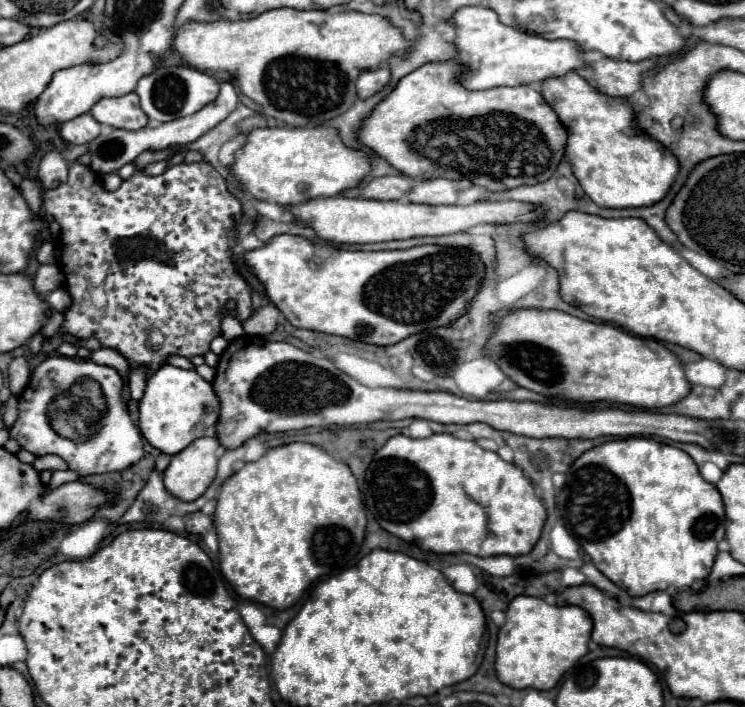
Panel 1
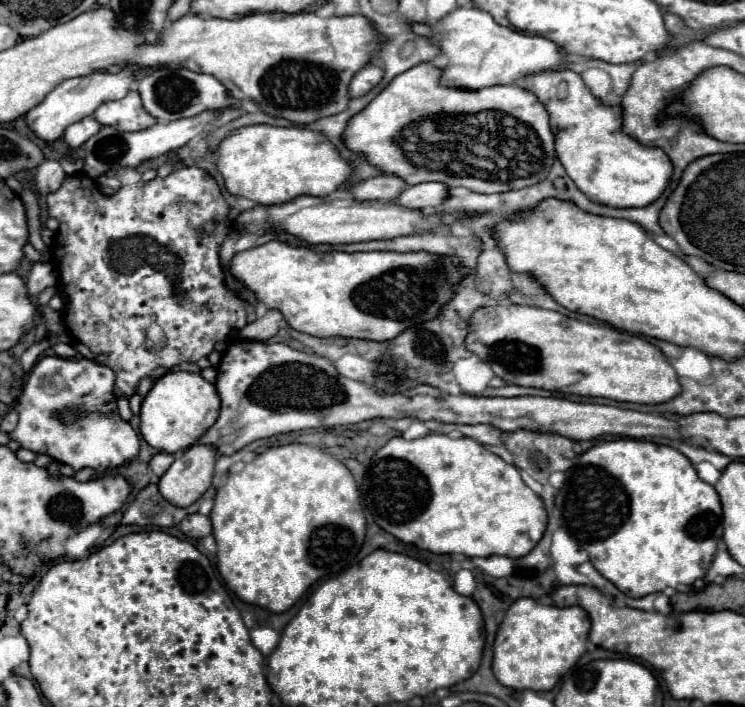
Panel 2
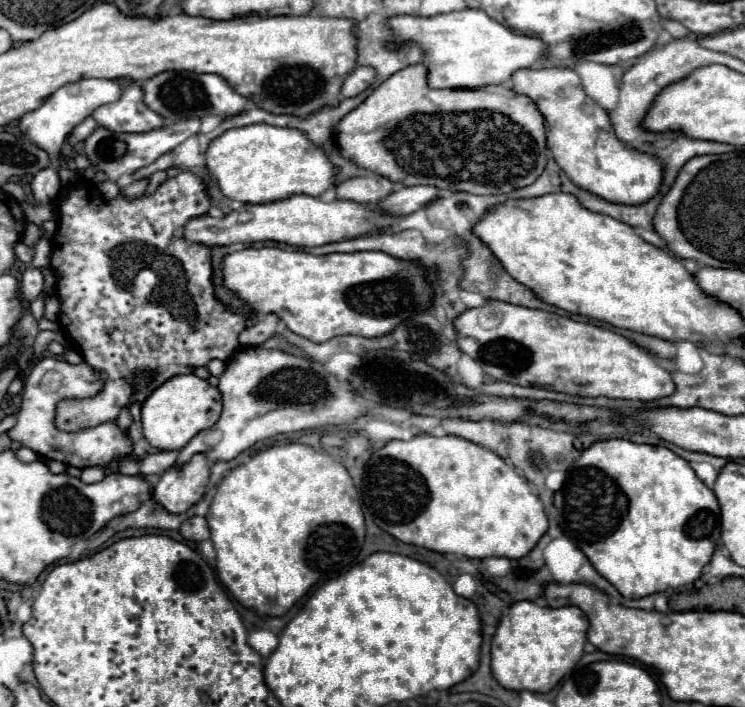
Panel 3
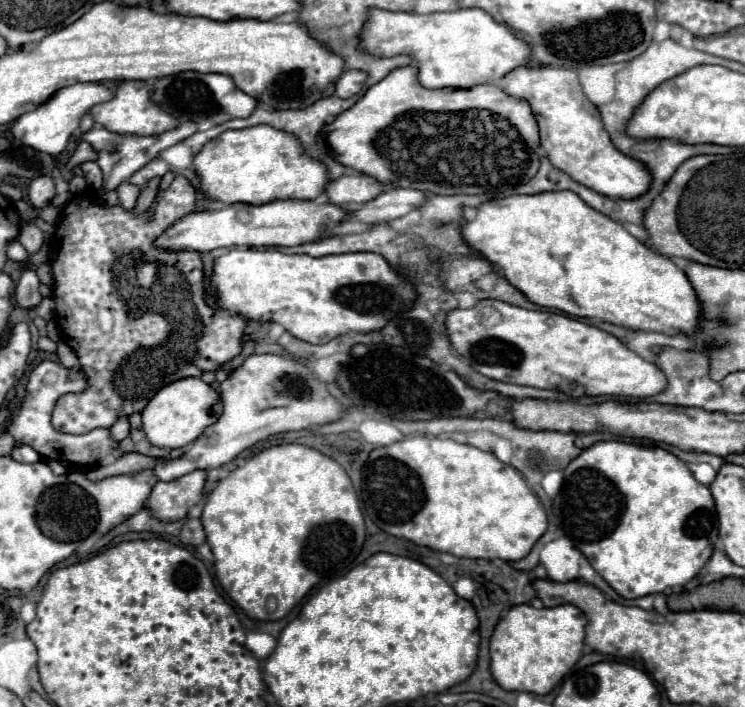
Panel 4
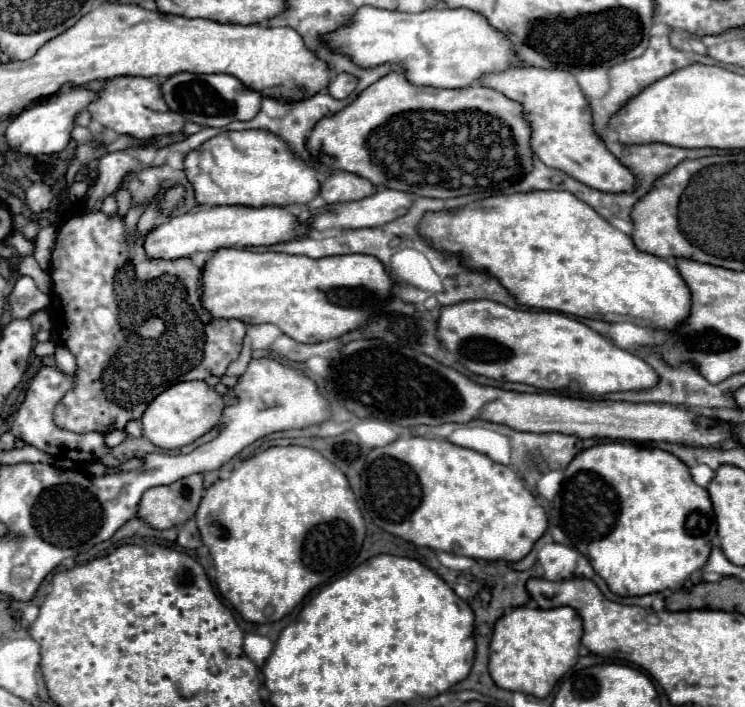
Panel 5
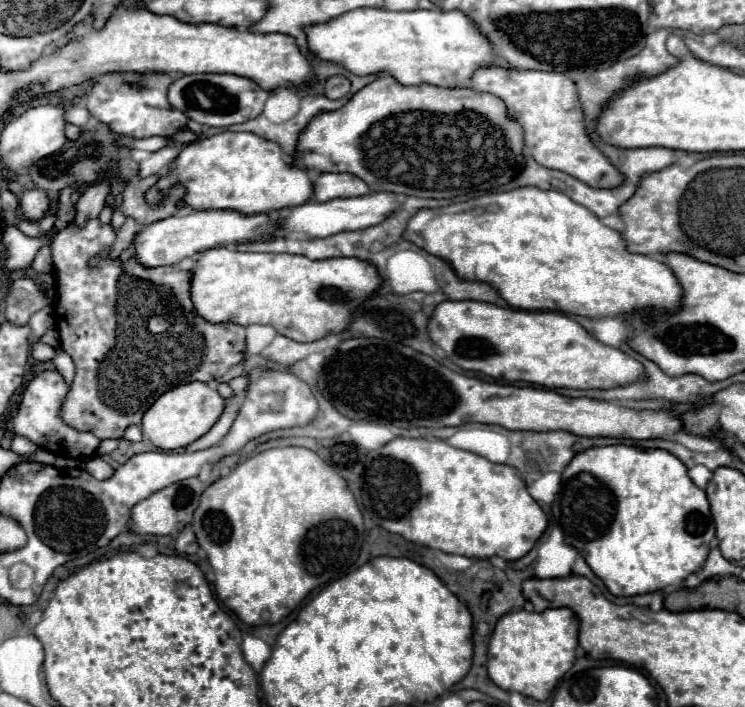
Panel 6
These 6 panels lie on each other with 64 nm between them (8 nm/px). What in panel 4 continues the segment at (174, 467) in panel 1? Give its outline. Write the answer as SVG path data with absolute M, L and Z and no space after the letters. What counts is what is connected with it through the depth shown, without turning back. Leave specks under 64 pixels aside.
M194 470L188 476L172 482L158 482L146 500L146 508L160 522L182 520L186 518L188 510L200 502L204 480L206 472Z

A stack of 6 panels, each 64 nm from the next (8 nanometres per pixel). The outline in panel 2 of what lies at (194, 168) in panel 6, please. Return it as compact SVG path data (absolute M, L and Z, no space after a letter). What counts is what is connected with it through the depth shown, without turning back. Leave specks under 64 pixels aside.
M244 126L222 140L218 150L212 152L212 162L222 174L224 186L230 194L264 206L282 204L302 194L326 196L342 186L352 172L326 136L302 126Z

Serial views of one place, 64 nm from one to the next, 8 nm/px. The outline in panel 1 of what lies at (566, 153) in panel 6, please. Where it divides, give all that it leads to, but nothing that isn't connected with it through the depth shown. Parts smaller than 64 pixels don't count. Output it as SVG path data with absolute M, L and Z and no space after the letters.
M576 72L542 80L540 94L552 106L560 124L568 132L564 156L572 166L572 174L578 178L582 190L594 204L606 206L606 208L640 208L640 206L656 204L666 196L666 192L670 190L678 174L678 160L660 142L650 140L648 136L644 136L640 130L632 126L634 112L626 98L610 98L600 94Z

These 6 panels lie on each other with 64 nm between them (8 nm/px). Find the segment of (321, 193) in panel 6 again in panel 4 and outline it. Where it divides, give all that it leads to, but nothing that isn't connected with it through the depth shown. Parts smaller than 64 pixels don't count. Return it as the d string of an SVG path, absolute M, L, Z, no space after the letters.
M342 174L340 178L326 184L326 194L332 204L364 204L376 198L384 190L384 184L364 174Z

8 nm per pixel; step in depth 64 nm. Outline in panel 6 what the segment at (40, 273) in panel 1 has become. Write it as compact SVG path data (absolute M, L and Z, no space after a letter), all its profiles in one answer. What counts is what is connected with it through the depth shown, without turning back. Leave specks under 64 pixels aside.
M20 278L6 296L6 320L14 326L26 326L30 316L46 304L48 298L38 292L36 284L30 278Z

